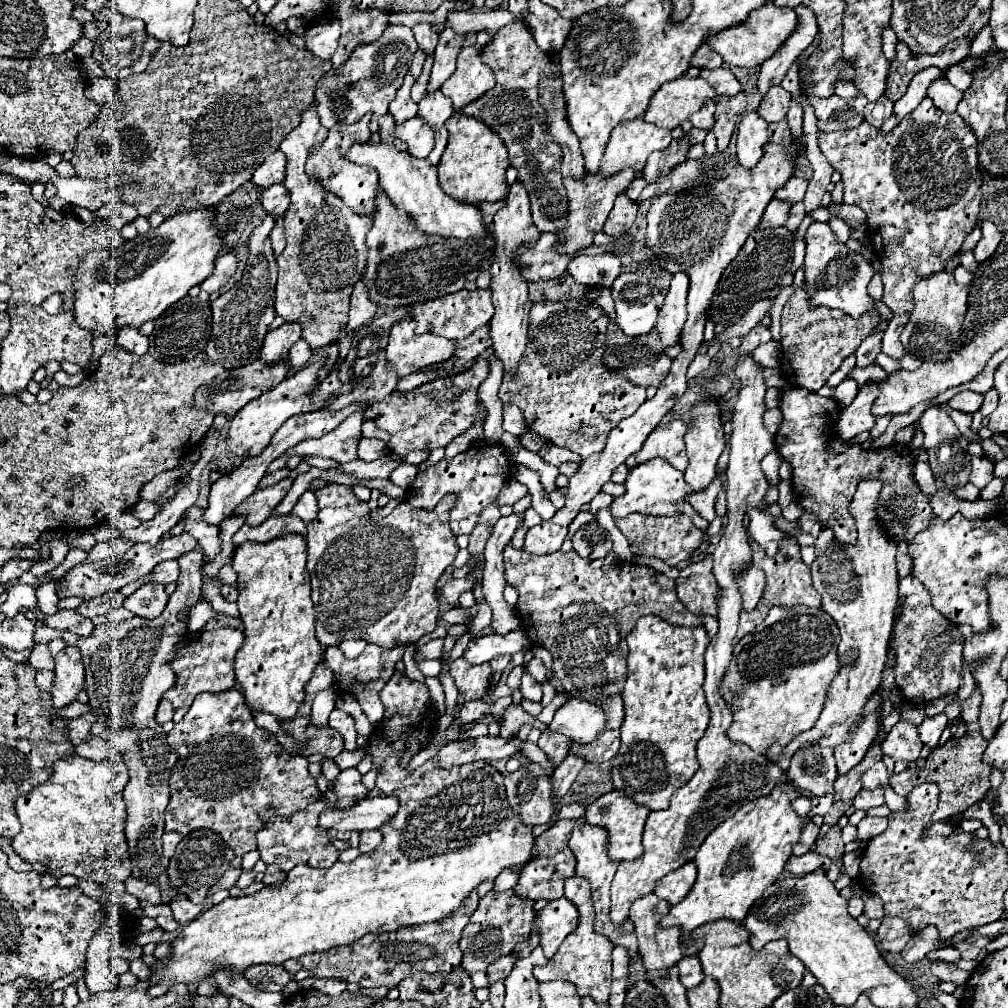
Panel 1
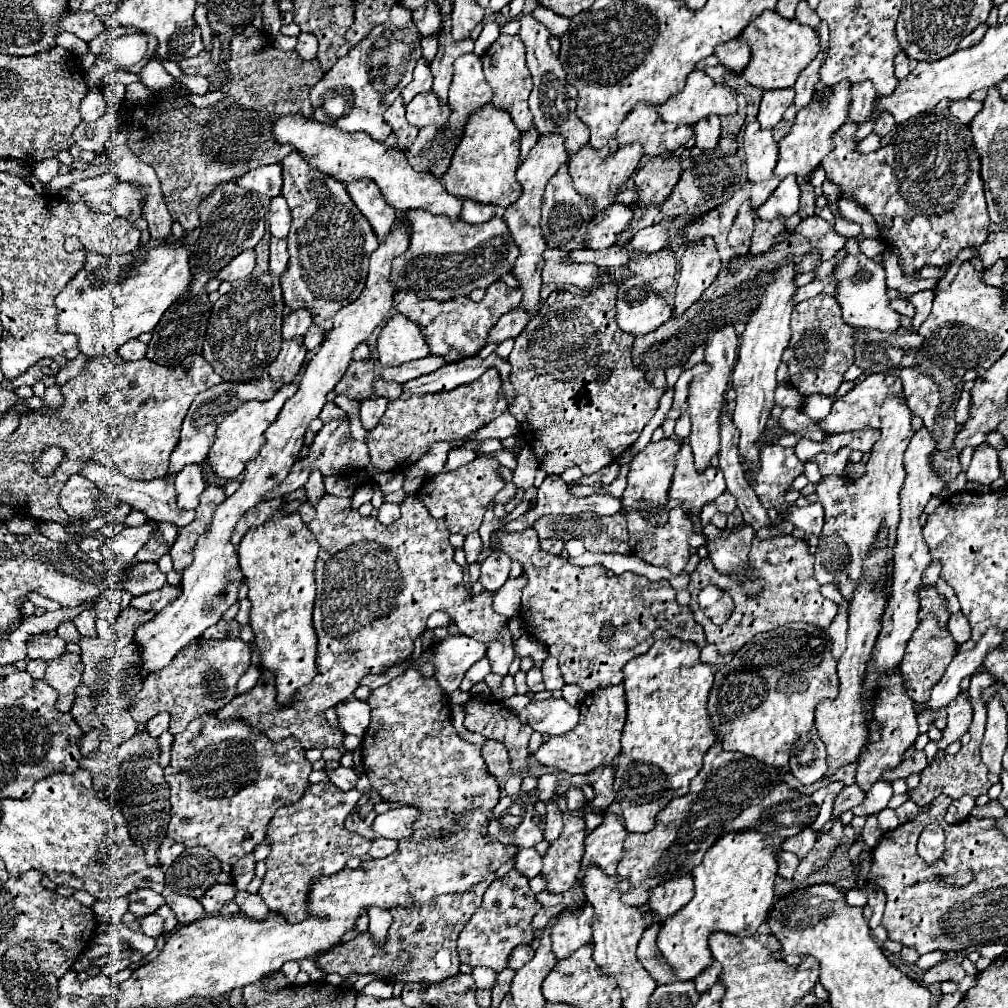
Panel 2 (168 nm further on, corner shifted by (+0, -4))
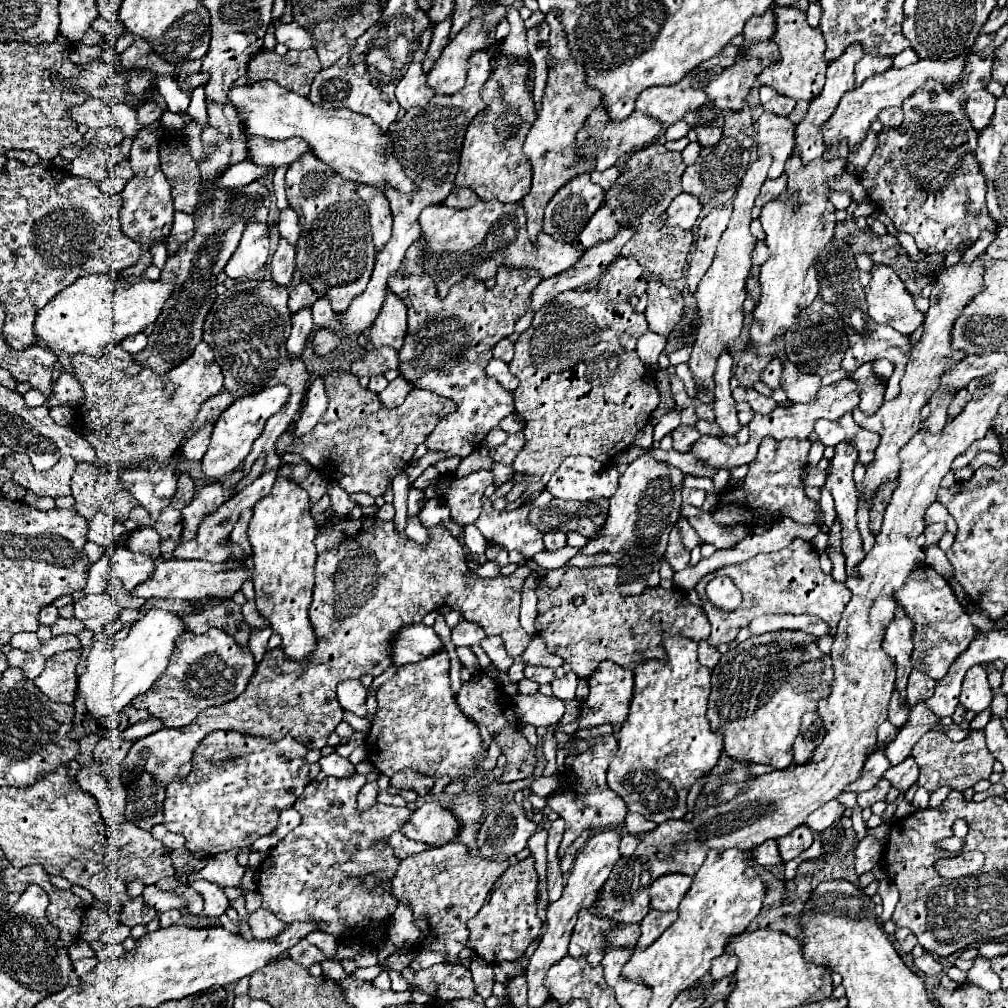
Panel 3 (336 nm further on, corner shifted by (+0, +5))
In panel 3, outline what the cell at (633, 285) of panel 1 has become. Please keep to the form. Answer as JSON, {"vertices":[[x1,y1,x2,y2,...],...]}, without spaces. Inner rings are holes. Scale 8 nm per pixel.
{"vertices":[[649,278,647,298,649,298,649,304,647,304,645,316,649,322,649,330,669,336,685,312,681,290,675,288,673,284,665,284,661,280]]}

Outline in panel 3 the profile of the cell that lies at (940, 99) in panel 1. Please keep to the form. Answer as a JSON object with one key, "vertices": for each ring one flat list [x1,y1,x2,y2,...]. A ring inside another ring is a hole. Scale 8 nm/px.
{"vertices":[[985,88,977,90,967,100,967,116,977,132,991,124,991,116,995,112,995,96,989,94]]}

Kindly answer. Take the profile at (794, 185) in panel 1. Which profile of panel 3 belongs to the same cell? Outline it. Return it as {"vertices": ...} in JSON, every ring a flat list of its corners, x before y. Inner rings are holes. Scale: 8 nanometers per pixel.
{"vertices":[[781,174,779,178,773,178,773,180,765,180,757,200,755,200,755,206,763,208,769,200,775,200,777,196,781,196,781,192,785,192,785,184,787,184,787,176]]}

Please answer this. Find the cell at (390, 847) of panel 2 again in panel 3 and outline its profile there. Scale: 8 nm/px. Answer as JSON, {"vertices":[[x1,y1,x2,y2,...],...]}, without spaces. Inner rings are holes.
{"vertices":[[395,832,395,834,389,838,389,846,397,852,399,858,409,858,409,856,413,856,413,854,419,854,419,852,431,848,429,844,409,840,403,832]]}

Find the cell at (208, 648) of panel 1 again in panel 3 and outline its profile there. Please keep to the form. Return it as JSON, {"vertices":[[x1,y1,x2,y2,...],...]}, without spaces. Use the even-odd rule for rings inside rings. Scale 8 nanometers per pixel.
{"vertices":[[209,628,205,634,193,634,187,630,177,636,167,670,157,678,149,692,143,692,133,700,133,706,145,708,167,728,181,728,191,724,201,710,227,704,243,694,253,672,255,660,249,648,239,648,229,634,217,628]]}

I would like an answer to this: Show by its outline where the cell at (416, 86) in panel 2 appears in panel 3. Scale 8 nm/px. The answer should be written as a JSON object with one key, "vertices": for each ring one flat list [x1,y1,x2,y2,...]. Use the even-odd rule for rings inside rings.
{"vertices":[[451,16,445,18,443,22,439,22,439,24,433,28,431,46,429,46,429,52,427,52,427,58,425,58,425,70,431,70,433,64,439,60,443,48,445,48,447,42,449,42,449,34,451,34]]}

